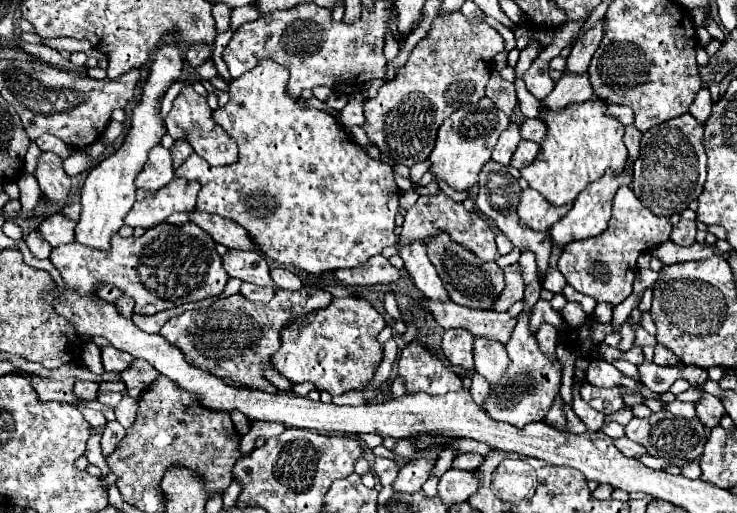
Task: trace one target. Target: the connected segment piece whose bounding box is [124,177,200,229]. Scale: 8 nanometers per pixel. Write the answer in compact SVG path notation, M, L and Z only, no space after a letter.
M172 179L166 187L158 191L136 191L136 203L124 217L124 223L130 227L152 227L166 221L168 215L176 211L194 211L196 195L200 191L198 181Z

